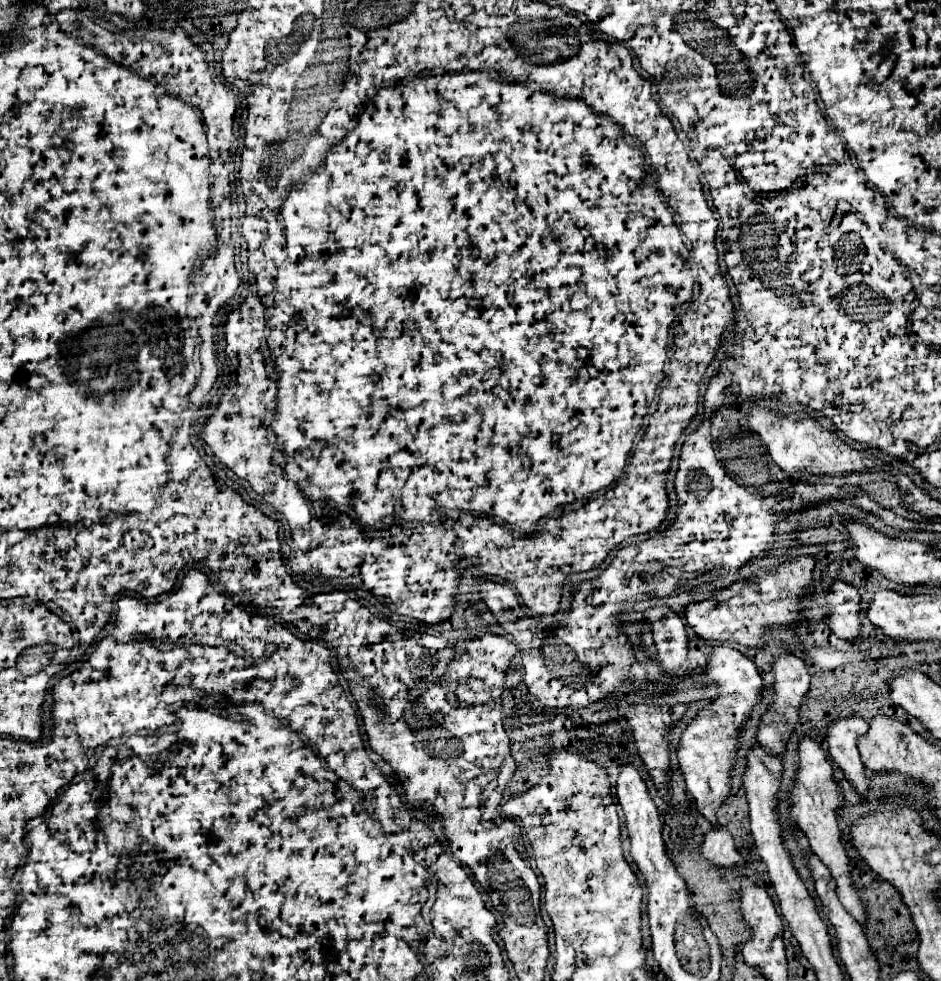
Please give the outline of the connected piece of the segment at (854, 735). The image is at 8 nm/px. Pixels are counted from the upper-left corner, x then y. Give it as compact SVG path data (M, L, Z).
M842 718L828 728L828 752L832 760L838 764L838 768L844 772L846 780L856 788L860 794L860 800L868 800L870 780L864 772L864 764L860 760L860 752L856 746L856 740L868 732L870 724L862 718Z

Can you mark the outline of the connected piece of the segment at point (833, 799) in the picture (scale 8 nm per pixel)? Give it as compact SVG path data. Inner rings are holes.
M808 736L800 740L800 770L796 774L796 784L792 788L792 818L798 824L798 828L806 834L812 852L830 868L834 880L836 880L836 894L842 902L842 906L866 928L866 908L860 900L852 872L850 872L850 858L844 846L842 830L838 828L838 812L844 808L844 796L842 788L834 780L834 768L826 756L826 752Z

